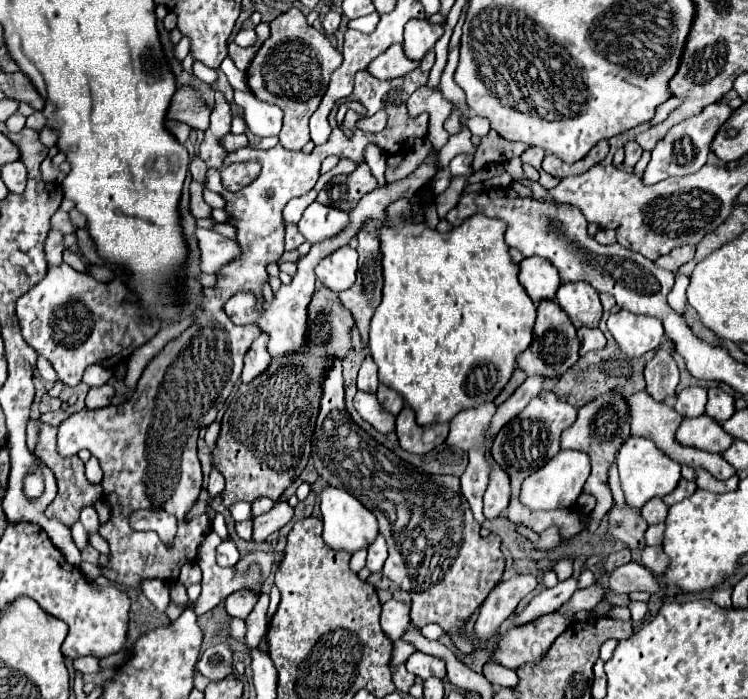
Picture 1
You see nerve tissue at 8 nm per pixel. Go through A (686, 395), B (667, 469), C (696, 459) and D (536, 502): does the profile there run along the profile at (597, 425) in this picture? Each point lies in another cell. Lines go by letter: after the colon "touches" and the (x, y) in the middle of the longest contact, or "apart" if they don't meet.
A: apart
B: touches (620, 446)
C: touches (627, 414)
D: touches (589, 459)

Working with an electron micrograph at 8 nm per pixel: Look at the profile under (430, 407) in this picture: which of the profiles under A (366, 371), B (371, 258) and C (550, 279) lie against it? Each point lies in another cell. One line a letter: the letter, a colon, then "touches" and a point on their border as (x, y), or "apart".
A: touches (377, 368)
B: touches (382, 286)
C: touches (523, 288)

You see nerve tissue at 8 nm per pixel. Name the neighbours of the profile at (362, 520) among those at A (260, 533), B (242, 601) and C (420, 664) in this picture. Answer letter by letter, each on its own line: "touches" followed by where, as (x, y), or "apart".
A: apart
B: apart
C: apart

